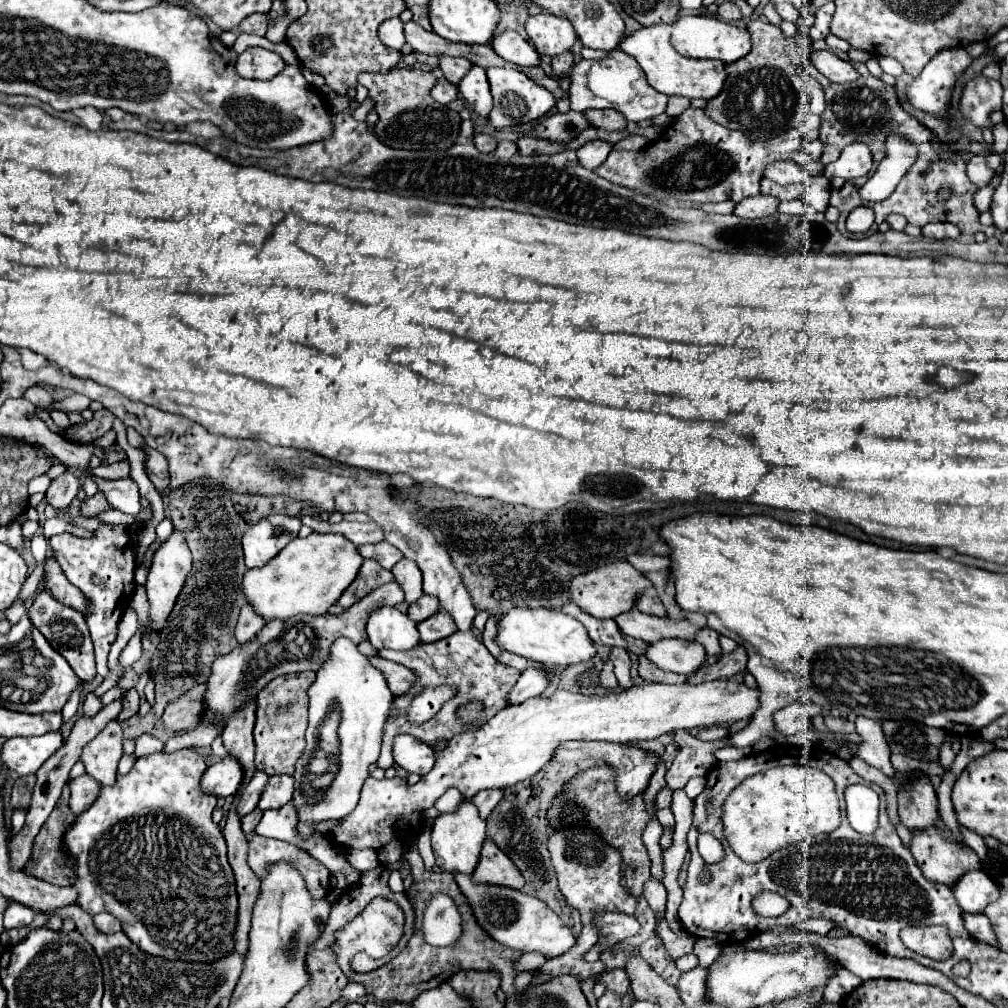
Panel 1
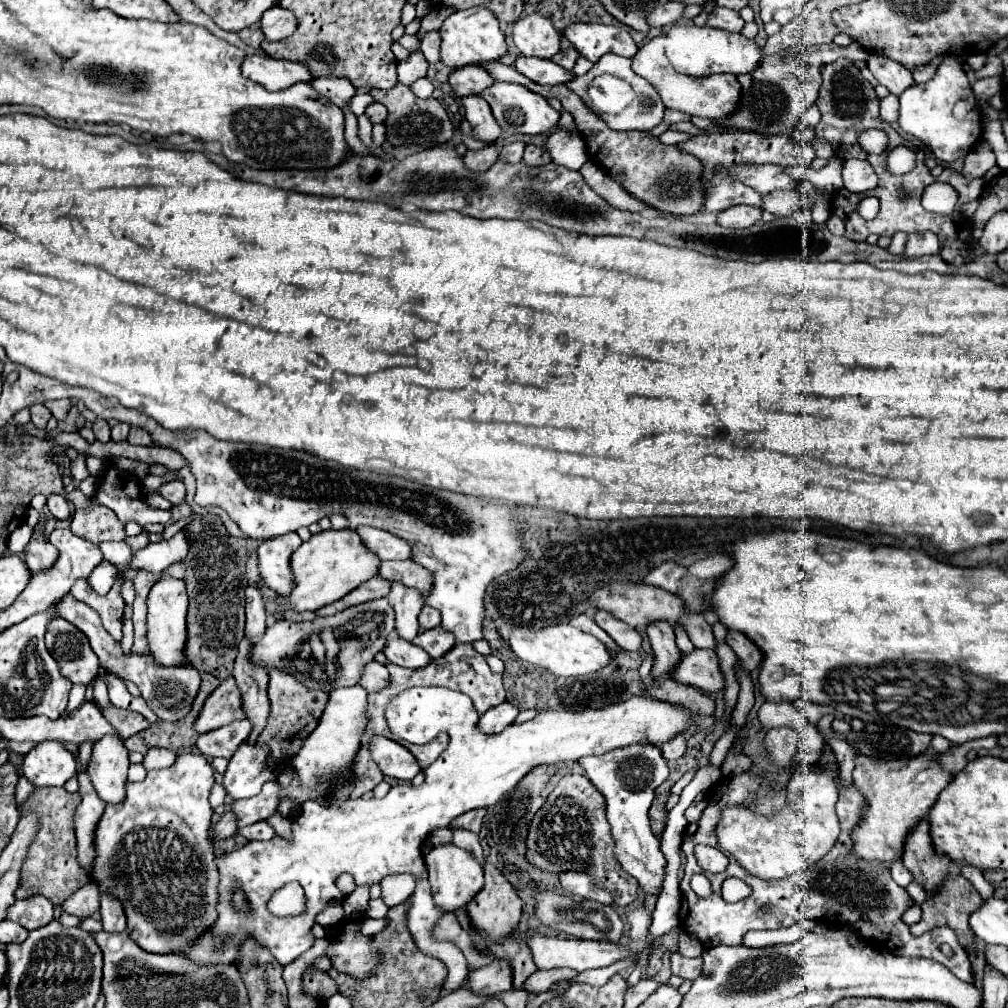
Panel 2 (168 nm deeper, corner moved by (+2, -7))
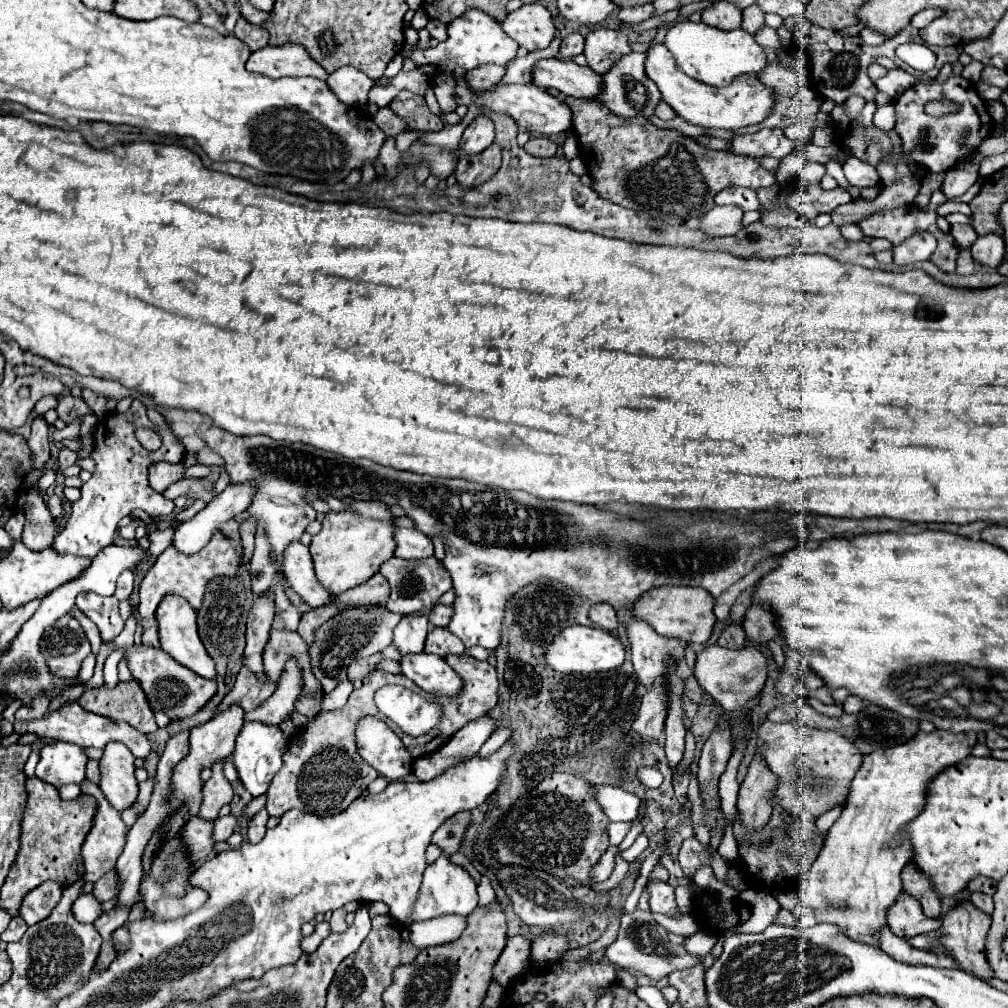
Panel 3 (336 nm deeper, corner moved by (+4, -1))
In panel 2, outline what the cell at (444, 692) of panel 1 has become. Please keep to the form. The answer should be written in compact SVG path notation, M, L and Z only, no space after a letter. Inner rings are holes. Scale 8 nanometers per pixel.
M412 687L398 693L384 711L390 731L410 743L430 743L440 731L450 735L446 751L426 767L426 781L420 787L410 783L394 785L384 799L350 799L338 807L322 807L316 801L306 801L298 807L292 819L292 837L284 839L274 835L270 841L250 841L244 847L216 857L220 873L218 895L218 919L206 935L198 937L198 943L182 949L180 953L192 963L238 965L240 945L244 939L254 939L258 945L268 947L272 957L284 967L298 955L314 945L310 933L316 913L326 905L342 905L344 893L336 887L336 879L342 873L350 873L358 887L372 887L386 875L408 873L416 877L416 889L410 895L408 929L414 943L430 957L438 957L448 967L448 979L444 991L452 993L468 977L468 965L462 951L450 941L436 941L432 927L442 915L436 909L428 885L428 873L420 845L424 839L440 827L448 827L458 815L492 807L506 793L510 793L518 781L534 767L546 763L558 763L566 759L582 759L586 755L602 755L616 747L630 743L660 745L678 733L688 731L694 725L696 713L672 705L666 701L654 701L650 697L632 697L622 703L612 703L602 709L574 711L540 711L534 719L522 725L508 725L498 735L482 735L476 727L478 713L474 711L468 695L442 689L442 687ZM296 881L306 893L306 913L298 917L274 917L268 913L266 903L272 893L286 883ZM240 889L248 901L248 911L234 907L232 895Z

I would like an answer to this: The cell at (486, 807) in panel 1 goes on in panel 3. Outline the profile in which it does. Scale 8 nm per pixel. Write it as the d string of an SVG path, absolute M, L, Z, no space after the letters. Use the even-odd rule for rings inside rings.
M470 811L458 813L456 817L450 817L432 835L432 843L436 843L446 857L450 857L454 851L460 849L460 845L464 841L464 835L466 835L466 829L470 827L470 821L472 821L472 813Z

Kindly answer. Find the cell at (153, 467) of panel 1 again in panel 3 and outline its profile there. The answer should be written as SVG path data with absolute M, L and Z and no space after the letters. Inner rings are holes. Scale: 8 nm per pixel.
M180 479L176 483L172 483L164 493L164 497L168 499L176 499L180 495L184 495L188 499L188 505L194 503L196 499L202 499L202 501L210 501L214 495L212 495L212 481L210 479Z

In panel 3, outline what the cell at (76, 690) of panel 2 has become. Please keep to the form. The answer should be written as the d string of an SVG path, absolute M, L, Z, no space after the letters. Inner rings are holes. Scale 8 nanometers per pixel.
M90 653L90 657L84 661L84 665L82 665L80 673L78 673L78 681L88 681L92 677L92 673L94 673L94 665L96 665L96 657L94 657L94 653Z

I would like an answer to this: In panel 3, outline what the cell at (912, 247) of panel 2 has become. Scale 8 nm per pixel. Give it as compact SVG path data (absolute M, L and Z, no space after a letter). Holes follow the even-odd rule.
M922 231L916 233L908 239L904 239L898 247L894 247L894 263L908 267L916 261L924 261L928 259L936 249L936 239L930 231Z

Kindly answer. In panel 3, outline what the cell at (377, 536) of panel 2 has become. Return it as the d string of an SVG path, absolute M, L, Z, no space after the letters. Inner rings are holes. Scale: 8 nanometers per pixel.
M394 529L394 541L396 541L396 551L394 555L400 559L426 559L434 553L430 537L416 529Z

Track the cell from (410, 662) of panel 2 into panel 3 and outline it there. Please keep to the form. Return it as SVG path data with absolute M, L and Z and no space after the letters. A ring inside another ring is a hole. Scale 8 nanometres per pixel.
M408 653L400 659L402 673L418 683L424 691L434 695L456 695L460 691L460 677L446 665L442 657L432 653Z

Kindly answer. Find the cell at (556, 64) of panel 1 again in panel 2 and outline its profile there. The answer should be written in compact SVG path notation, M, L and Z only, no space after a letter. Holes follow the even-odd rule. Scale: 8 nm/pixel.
M572 47L572 49L566 49L566 51L560 51L558 55L554 55L554 63L558 63L560 67L566 67L568 71L572 71L572 67L574 67L574 63L576 63L576 59L578 59L580 55L578 55L578 51Z

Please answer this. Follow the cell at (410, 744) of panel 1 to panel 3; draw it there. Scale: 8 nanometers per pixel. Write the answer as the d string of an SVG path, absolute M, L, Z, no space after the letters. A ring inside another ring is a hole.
M376 717L360 719L356 741L360 757L388 781L398 781L412 773L410 753L384 721Z

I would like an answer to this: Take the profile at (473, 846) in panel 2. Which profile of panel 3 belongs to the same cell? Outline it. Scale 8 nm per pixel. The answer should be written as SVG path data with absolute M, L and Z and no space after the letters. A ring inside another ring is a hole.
M482 873L482 877L480 877L478 895L480 895L480 905L490 905L490 903L496 899L494 889L492 889L492 885L490 885L490 879L488 879L484 873Z

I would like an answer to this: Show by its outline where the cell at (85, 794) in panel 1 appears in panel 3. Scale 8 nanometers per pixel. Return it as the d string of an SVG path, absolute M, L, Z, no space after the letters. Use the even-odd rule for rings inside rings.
M84 779L80 787L82 787L82 793L92 795L98 801L98 807L96 807L96 813L94 813L94 819L92 819L92 829L88 831L88 835L86 835L86 839L82 843L82 849L80 849L80 855L82 855L82 861L84 861L84 869L86 869L84 879L90 881L90 883L94 883L102 875L106 875L108 871L114 869L116 857L120 855L120 849L124 849L124 837L128 833L128 827L120 819L120 813L116 809L112 809L112 805L100 793L98 785L94 785L90 779Z

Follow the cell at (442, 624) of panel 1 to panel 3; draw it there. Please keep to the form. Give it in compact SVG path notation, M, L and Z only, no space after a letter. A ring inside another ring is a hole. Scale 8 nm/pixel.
M434 627L428 637L426 637L426 645L424 651L434 653L438 657L446 657L446 655L460 655L464 653L464 645L462 641L452 635L446 627Z

